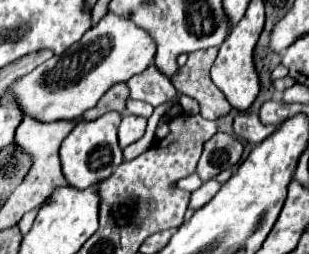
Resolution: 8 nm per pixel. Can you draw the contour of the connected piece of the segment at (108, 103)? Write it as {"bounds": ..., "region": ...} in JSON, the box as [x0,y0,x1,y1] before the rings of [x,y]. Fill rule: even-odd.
{"bounds":[84,83,128,119],"region":[[[118,83],[114,87],[110,87],[104,97],[98,101],[96,107],[88,109],[84,113],[84,119],[96,119],[100,115],[104,115],[106,111],[124,111],[126,105],[126,97],[128,97],[128,87],[126,83]]]}

